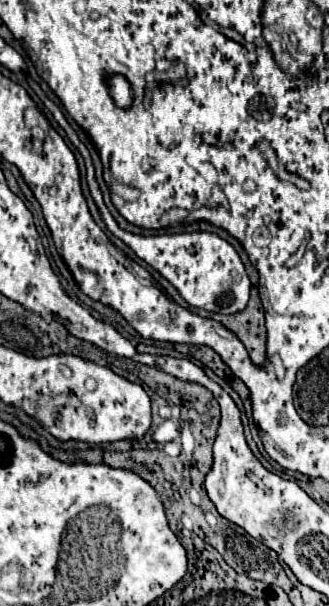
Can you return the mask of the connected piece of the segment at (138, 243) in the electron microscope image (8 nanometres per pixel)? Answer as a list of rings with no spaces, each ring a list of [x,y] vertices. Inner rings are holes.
[[[27,76],[30,87],[38,92],[44,106],[51,112],[55,120],[59,120],[61,128],[65,130],[67,138],[73,142],[73,146],[81,152],[85,166],[86,178],[91,196],[109,228],[109,232],[113,236],[117,236],[119,240],[123,240],[141,260],[145,260],[151,268],[155,268],[163,278],[167,278],[183,296],[183,300],[195,308],[203,308],[209,312],[219,312],[219,314],[237,314],[243,312],[247,308],[249,302],[249,292],[251,292],[251,280],[245,272],[245,266],[237,254],[237,250],[225,242],[223,238],[219,238],[217,234],[209,234],[209,232],[193,232],[193,234],[163,234],[163,236],[135,236],[129,234],[125,230],[119,228],[119,224],[115,222],[115,218],[111,216],[111,212],[107,210],[107,206],[103,204],[103,196],[101,190],[97,186],[95,178],[95,169],[87,148],[83,146],[83,142],[77,138],[75,130],[69,126],[69,123],[63,112],[55,105],[45,94],[38,91],[38,84],[33,85],[32,79]]]

